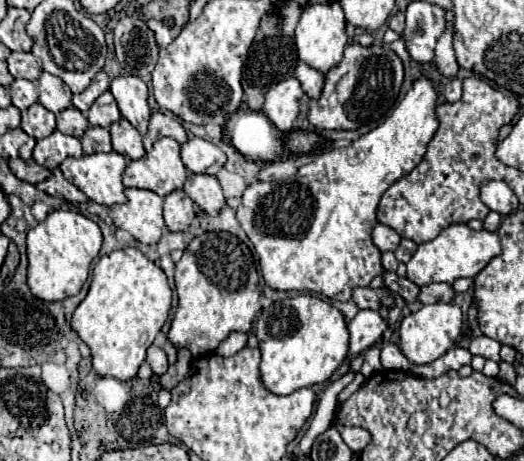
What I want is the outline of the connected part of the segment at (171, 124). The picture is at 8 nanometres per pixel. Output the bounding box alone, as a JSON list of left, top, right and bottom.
[143,112,187,151]

